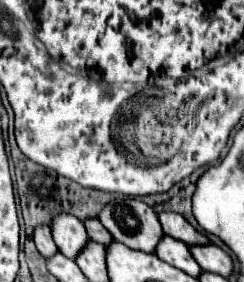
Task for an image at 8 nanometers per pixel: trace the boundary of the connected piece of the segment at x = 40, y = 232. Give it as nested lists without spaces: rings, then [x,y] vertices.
[[[39,224],[39,226],[33,230],[33,240],[35,240],[37,250],[39,250],[45,258],[49,258],[49,254],[57,252],[57,246],[55,246],[55,242],[53,242],[53,238],[51,238],[51,228],[49,228],[49,224]]]

